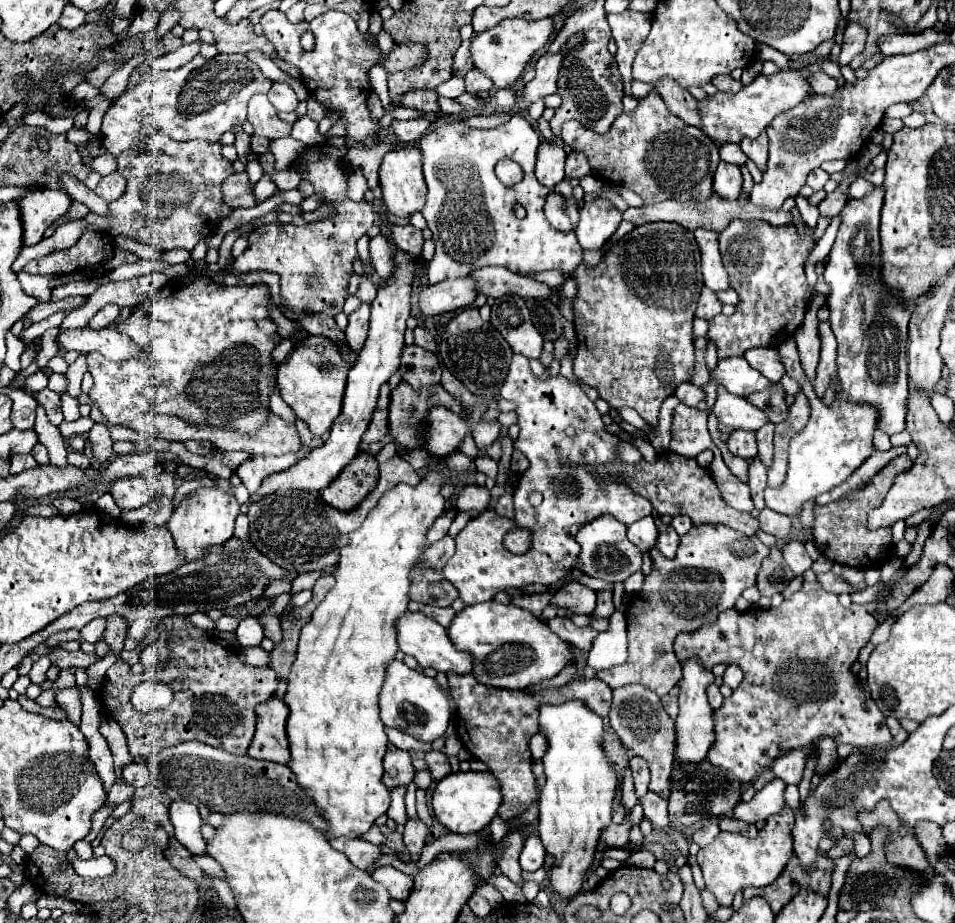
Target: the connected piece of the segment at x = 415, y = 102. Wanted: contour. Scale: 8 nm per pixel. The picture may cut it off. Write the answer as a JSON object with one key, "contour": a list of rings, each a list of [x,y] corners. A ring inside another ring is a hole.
{"contour":[[[415,90],[407,98],[403,98],[403,106],[423,112],[439,112],[439,96],[433,90]]]}

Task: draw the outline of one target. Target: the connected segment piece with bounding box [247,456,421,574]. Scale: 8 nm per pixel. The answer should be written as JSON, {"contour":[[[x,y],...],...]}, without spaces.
{"contour":[[[399,456],[381,464],[379,470],[381,470],[381,478],[375,490],[363,500],[363,504],[359,504],[349,512],[335,510],[333,506],[325,504],[319,494],[305,492],[305,490],[287,490],[287,492],[271,494],[269,498],[263,498],[255,504],[249,504],[247,516],[249,516],[251,540],[255,542],[255,546],[259,546],[259,550],[263,550],[263,554],[267,554],[267,558],[271,558],[277,566],[289,572],[303,574],[303,572],[335,566],[341,558],[339,550],[349,544],[349,532],[361,526],[367,512],[377,506],[377,500],[385,490],[393,488],[399,482],[413,484],[413,486],[421,482],[421,476],[411,468],[411,464]]]}

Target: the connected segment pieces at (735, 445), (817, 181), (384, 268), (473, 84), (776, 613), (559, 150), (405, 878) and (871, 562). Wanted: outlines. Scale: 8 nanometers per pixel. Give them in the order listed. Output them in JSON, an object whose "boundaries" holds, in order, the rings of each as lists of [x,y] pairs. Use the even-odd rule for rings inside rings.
{"boundaries":[[[[735,430],[727,438],[727,448],[741,458],[755,458],[757,456],[757,438],[751,430]]],[[[815,168],[809,176],[807,176],[807,184],[813,188],[813,190],[821,190],[825,186],[825,182],[829,180],[829,174],[821,168]]],[[[381,234],[371,238],[369,250],[371,250],[371,268],[373,268],[373,274],[381,282],[387,280],[391,276],[391,272],[393,272],[393,252],[391,252],[387,240]]],[[[473,68],[465,74],[465,86],[467,86],[467,92],[471,94],[477,94],[479,90],[491,90],[493,88],[493,82],[489,76],[485,76],[481,70]]],[[[807,578],[803,588],[787,598],[779,608],[751,610],[719,614],[715,624],[707,624],[691,634],[679,634],[673,650],[683,664],[687,658],[699,658],[705,670],[711,670],[717,662],[731,662],[741,666],[743,682],[735,692],[723,700],[721,708],[713,712],[715,742],[707,760],[719,768],[731,770],[741,782],[755,780],[775,758],[789,750],[803,750],[823,736],[835,738],[837,744],[853,744],[859,748],[889,748],[893,736],[885,724],[883,712],[871,698],[867,682],[853,672],[853,664],[859,650],[869,642],[879,622],[859,604],[843,608],[837,594],[825,592],[815,578]]],[[[541,142],[537,150],[537,166],[535,166],[537,180],[547,188],[553,188],[555,184],[559,184],[565,178],[565,172],[563,172],[565,158],[567,154],[563,146],[553,142]]],[[[379,866],[371,872],[371,876],[389,890],[391,898],[401,902],[405,902],[413,890],[413,876],[399,872],[393,866]]],[[[901,454],[893,458],[881,472],[877,472],[871,482],[859,490],[849,494],[847,498],[841,498],[839,502],[827,504],[827,506],[815,506],[815,546],[823,556],[827,556],[831,562],[837,562],[841,566],[851,566],[857,570],[869,570],[869,568],[881,568],[893,552],[891,546],[891,528],[883,530],[867,530],[867,512],[879,506],[891,488],[891,482],[897,474],[911,468],[911,458],[907,454]]]]}

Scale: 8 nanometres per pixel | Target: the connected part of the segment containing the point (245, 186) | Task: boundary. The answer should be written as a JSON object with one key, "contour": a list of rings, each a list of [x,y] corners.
{"contour":[[[247,172],[233,174],[227,182],[223,182],[223,196],[227,200],[227,206],[231,208],[251,208],[257,204],[257,196]]]}

